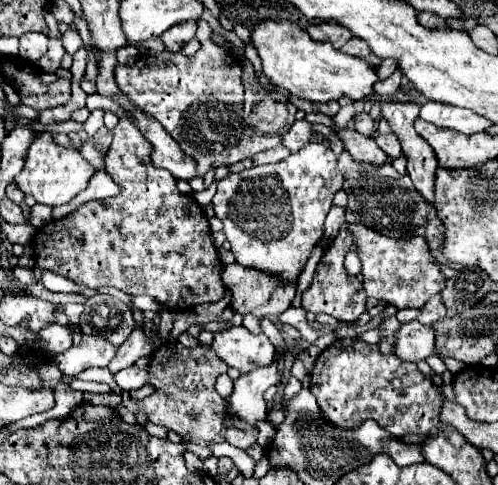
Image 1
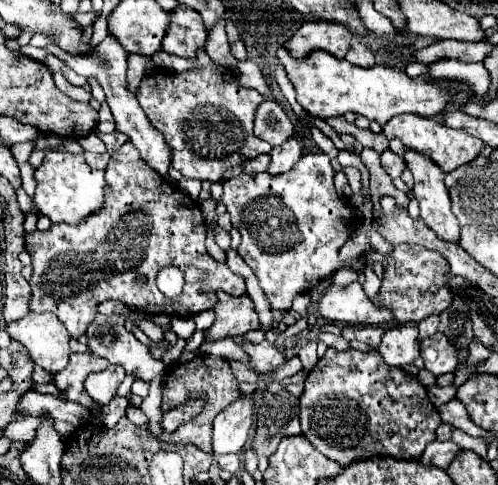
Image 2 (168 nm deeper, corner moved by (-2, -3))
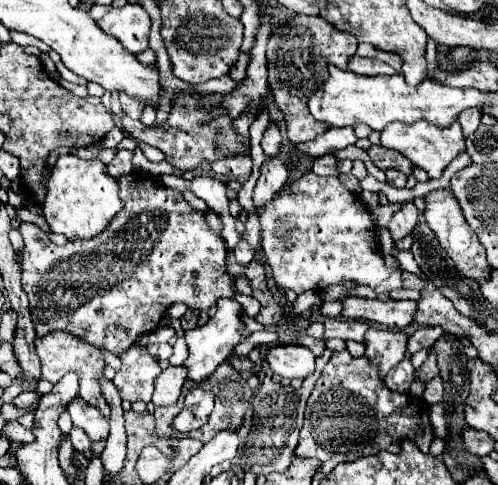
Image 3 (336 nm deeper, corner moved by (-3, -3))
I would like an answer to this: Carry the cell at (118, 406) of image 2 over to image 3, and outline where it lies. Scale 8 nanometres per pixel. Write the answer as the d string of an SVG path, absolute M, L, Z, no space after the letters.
M131 346L129 350L125 350L121 354L123 366L117 372L113 384L119 390L119 396L123 400L135 402L151 402L151 394L153 394L153 382L161 372L159 362L147 352L145 346Z

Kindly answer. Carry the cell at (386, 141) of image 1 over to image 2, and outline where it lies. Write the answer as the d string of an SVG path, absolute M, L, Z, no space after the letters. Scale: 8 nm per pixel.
M388 148L388 150L384 150L384 154L382 154L382 166L384 166L384 170L386 170L392 178L400 176L400 174L402 174L402 170L406 168L404 160L402 160L398 154L394 154L390 148Z

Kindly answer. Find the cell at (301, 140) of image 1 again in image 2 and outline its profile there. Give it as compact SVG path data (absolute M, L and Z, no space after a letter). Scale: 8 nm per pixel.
M288 138L288 142L284 142L282 146L272 148L270 156L272 156L272 162L270 162L268 172L270 174L280 174L280 172L290 170L300 160L302 146L300 146L300 142L296 138Z

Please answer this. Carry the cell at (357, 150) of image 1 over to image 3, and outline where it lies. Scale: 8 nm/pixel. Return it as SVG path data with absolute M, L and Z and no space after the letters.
M407 202L403 204L403 208L391 218L389 222L389 232L393 236L393 240L401 240L405 236L409 236L413 232L413 226L417 224L417 208L413 202Z

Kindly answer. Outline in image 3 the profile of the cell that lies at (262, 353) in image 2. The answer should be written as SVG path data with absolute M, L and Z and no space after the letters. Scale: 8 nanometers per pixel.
M277 346L267 352L269 368L281 378L307 378L315 370L315 354L305 346Z

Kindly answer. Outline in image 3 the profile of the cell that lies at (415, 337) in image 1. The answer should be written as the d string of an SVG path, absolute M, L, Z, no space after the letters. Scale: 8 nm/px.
M371 326L365 332L363 344L365 344L365 356L369 358L369 362L373 362L373 366L377 366L381 378L385 378L387 372L405 358L407 334Z

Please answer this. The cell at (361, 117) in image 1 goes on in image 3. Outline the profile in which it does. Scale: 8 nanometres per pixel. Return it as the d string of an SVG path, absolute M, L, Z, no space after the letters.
M371 146L369 156L379 170L393 168L393 170L399 170L401 174L405 174L405 176L413 174L413 162L409 162L409 158L405 158L403 154L397 154L395 150L389 150L389 148L383 148L383 146Z

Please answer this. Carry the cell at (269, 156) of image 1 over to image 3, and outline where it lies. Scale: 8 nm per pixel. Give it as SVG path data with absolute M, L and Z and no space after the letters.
M250 155L223 158L223 160L217 160L217 162L209 164L209 168L223 180L243 180L251 174L252 166Z

